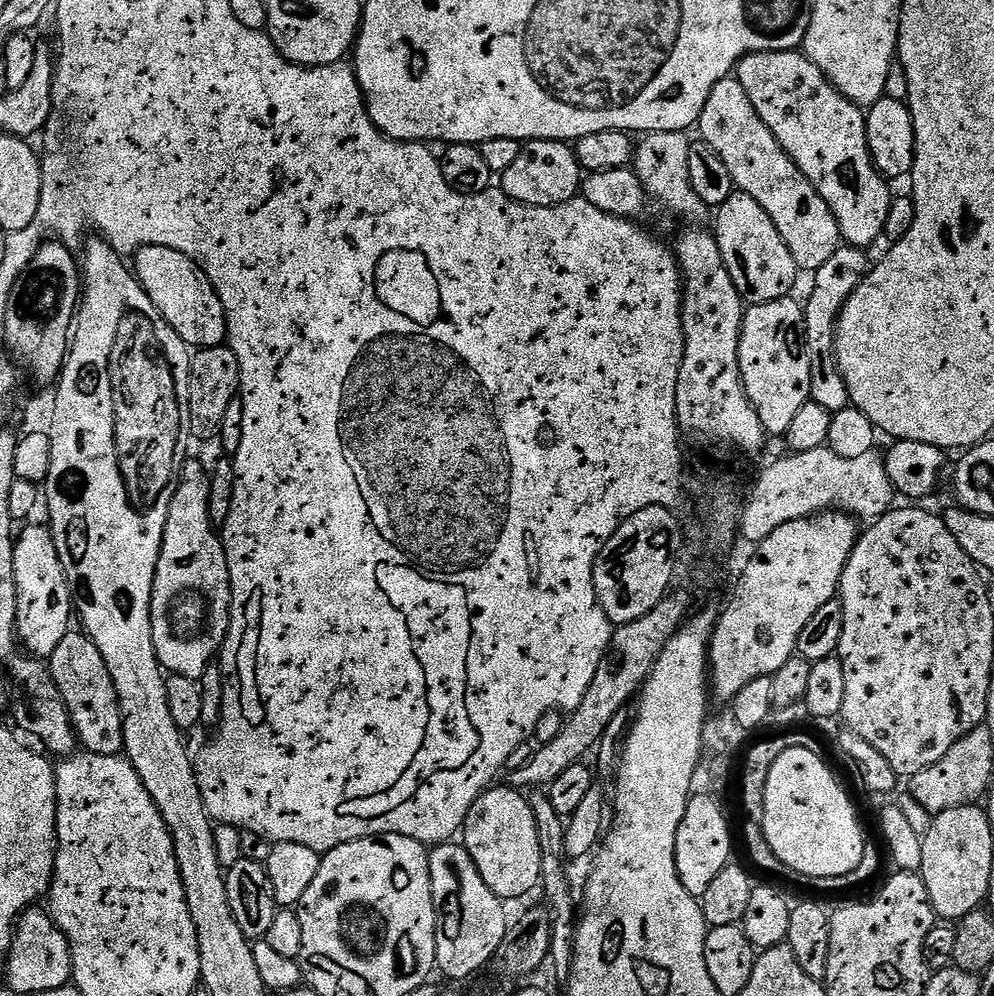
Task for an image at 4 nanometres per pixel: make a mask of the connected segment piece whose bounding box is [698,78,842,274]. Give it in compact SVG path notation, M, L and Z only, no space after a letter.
M735 78L718 82L714 90L710 90L710 98L706 98L706 106L700 115L698 125L699 139L726 162L726 170L730 170L733 185L739 191L750 194L766 214L770 214L770 222L778 226L778 234L782 234L782 242L790 246L790 254L794 254L794 262L801 273L814 274L841 247L842 241L838 222L822 202L822 194L810 186L810 182L794 166L794 162L778 146L778 138L766 130L766 122L758 118L758 110L750 106L750 98L746 98L746 90Z

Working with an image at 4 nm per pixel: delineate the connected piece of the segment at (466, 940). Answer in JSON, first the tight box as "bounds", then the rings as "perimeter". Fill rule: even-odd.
{"bounds":[429,842,510,980],"perimeter":[[[445,842],[435,845],[429,851],[430,886],[436,907],[436,968],[444,976],[452,980],[468,980],[475,972],[491,965],[496,958],[497,950],[504,944],[510,927],[510,919],[504,913],[505,901],[498,899],[494,890],[482,882],[482,874],[478,874],[478,866],[470,858],[470,854],[460,842]]]}

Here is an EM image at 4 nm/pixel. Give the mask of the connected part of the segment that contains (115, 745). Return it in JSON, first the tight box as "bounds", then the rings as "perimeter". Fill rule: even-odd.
{"bounds":[50,630,124,755],"perimeter":[[[70,630],[66,638],[58,642],[58,650],[54,650],[50,657],[50,667],[54,682],[58,682],[58,694],[62,694],[62,702],[66,702],[79,747],[94,754],[121,755],[124,731],[120,703],[110,670],[106,670],[106,662],[102,662],[98,646],[94,646],[92,639],[83,631]]]}

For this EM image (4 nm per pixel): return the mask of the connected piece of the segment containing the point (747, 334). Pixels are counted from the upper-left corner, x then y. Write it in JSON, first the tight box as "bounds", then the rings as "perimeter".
{"bounds":[738,299,812,438],"perimeter":[[[799,299],[762,302],[745,311],[738,342],[738,366],[746,398],[750,398],[750,406],[754,406],[762,420],[765,433],[769,437],[783,438],[799,408],[812,398],[810,358],[804,341],[804,310]]]}

